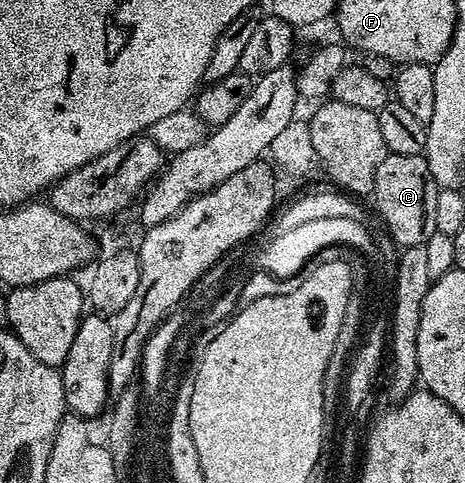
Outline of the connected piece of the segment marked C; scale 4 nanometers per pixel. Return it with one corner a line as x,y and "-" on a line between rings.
387,154
376,170
376,182
372,193
373,207
386,223
395,244
402,248
411,248
417,244
426,244
428,238
438,231
436,226
436,194
438,183
428,170
425,155

